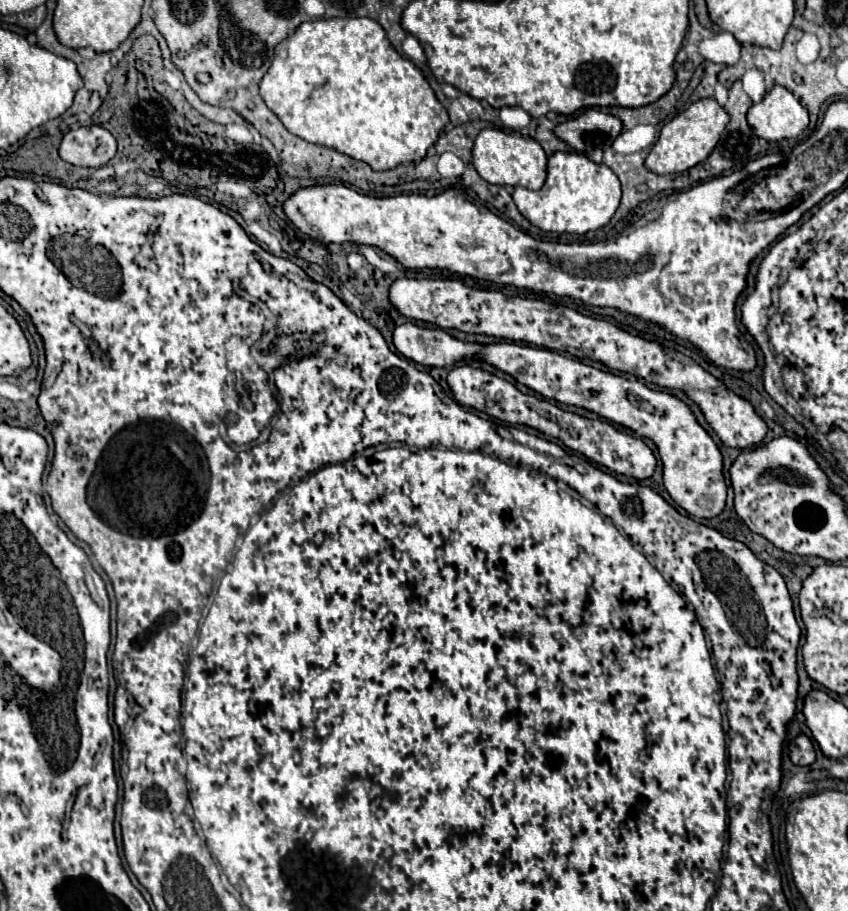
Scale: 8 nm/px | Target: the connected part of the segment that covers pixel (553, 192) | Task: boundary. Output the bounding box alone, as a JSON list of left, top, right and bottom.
[512,151,620,235]

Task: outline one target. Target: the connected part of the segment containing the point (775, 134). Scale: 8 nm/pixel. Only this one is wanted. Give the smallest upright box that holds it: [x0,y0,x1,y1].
[748,85,808,141]

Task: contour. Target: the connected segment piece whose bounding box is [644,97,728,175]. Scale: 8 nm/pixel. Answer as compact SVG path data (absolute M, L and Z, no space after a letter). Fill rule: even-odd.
M706 97L696 103L692 103L686 111L678 113L670 123L666 123L660 131L658 141L650 149L646 157L646 167L658 175L670 175L670 173L682 173L700 161L704 161L710 151L716 147L720 133L728 125L728 113L716 103L716 99Z

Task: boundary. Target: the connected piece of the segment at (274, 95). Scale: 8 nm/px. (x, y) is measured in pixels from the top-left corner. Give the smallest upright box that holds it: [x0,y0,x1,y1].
[260,17,448,171]

